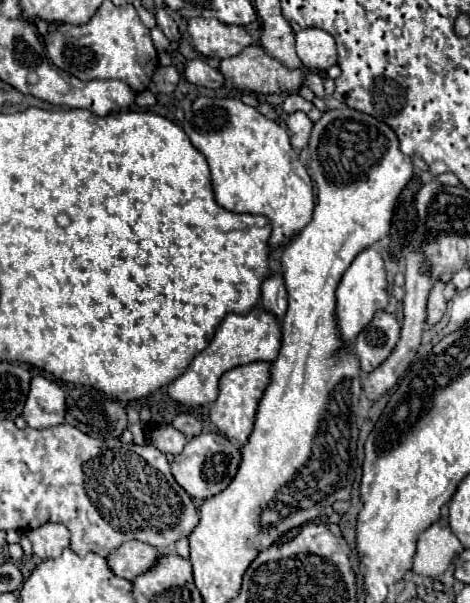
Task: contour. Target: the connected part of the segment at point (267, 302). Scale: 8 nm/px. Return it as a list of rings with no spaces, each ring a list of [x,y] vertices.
[[[273,273],[263,285],[261,285],[261,305],[273,313],[277,319],[285,317],[287,311],[287,291],[281,273]]]

